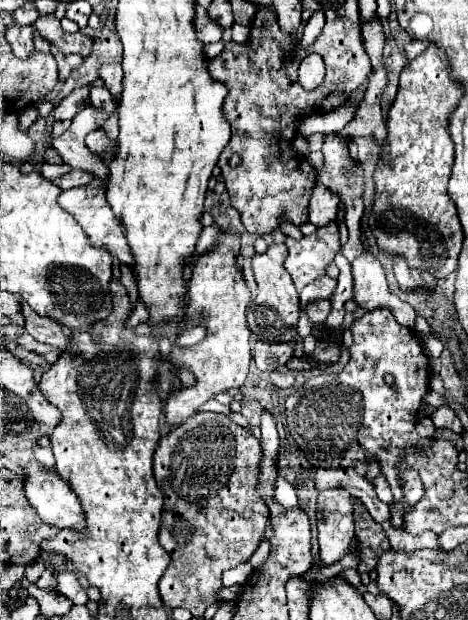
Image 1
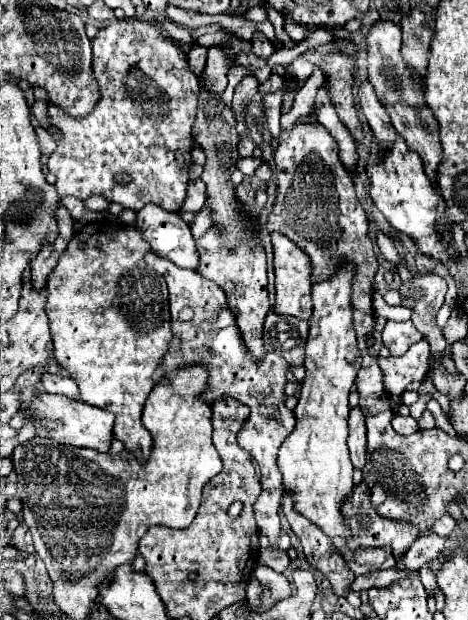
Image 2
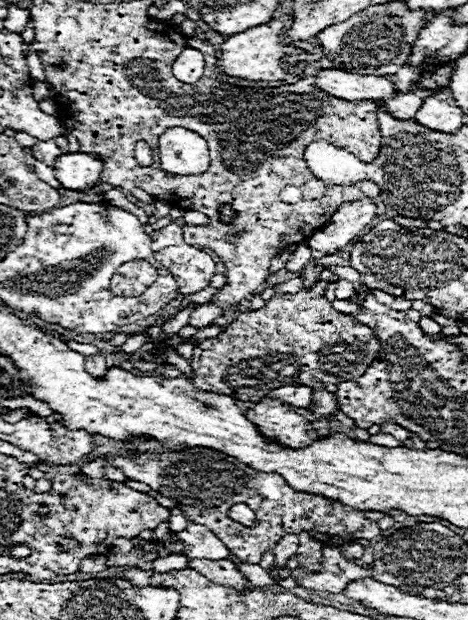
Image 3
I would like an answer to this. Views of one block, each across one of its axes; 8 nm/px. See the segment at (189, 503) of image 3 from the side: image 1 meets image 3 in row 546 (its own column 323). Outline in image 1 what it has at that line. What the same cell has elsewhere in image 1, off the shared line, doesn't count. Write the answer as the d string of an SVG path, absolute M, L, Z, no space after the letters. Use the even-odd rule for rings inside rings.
M336 224L318 228L316 234L304 236L302 240L286 238L288 258L286 270L292 276L298 292L324 274L326 264L330 264L340 250L340 232Z

